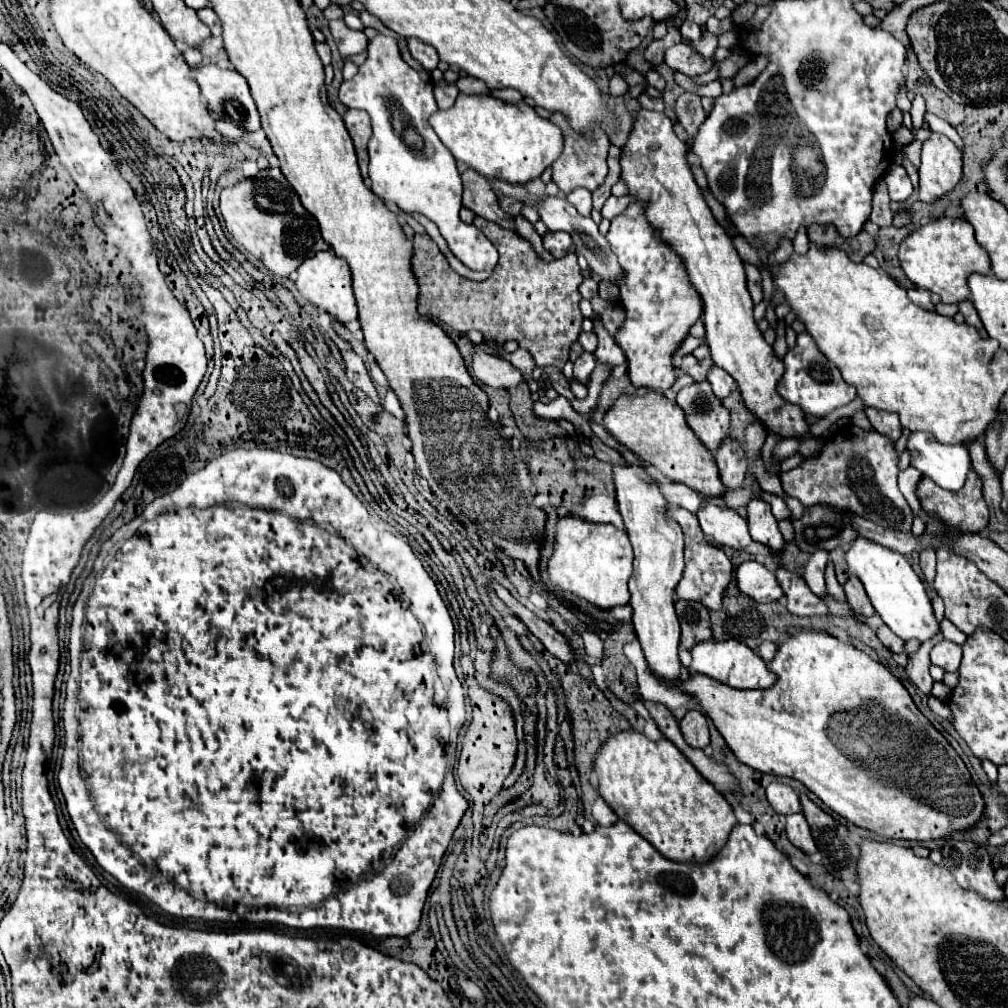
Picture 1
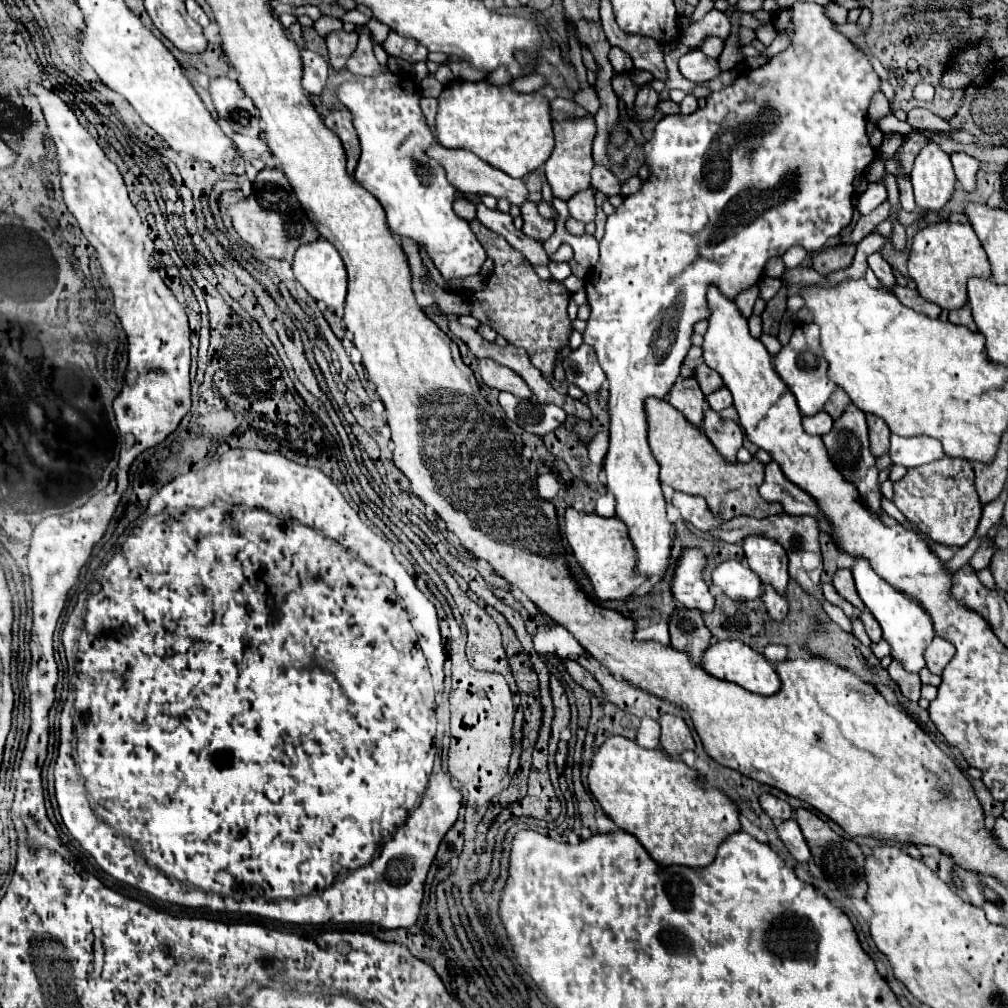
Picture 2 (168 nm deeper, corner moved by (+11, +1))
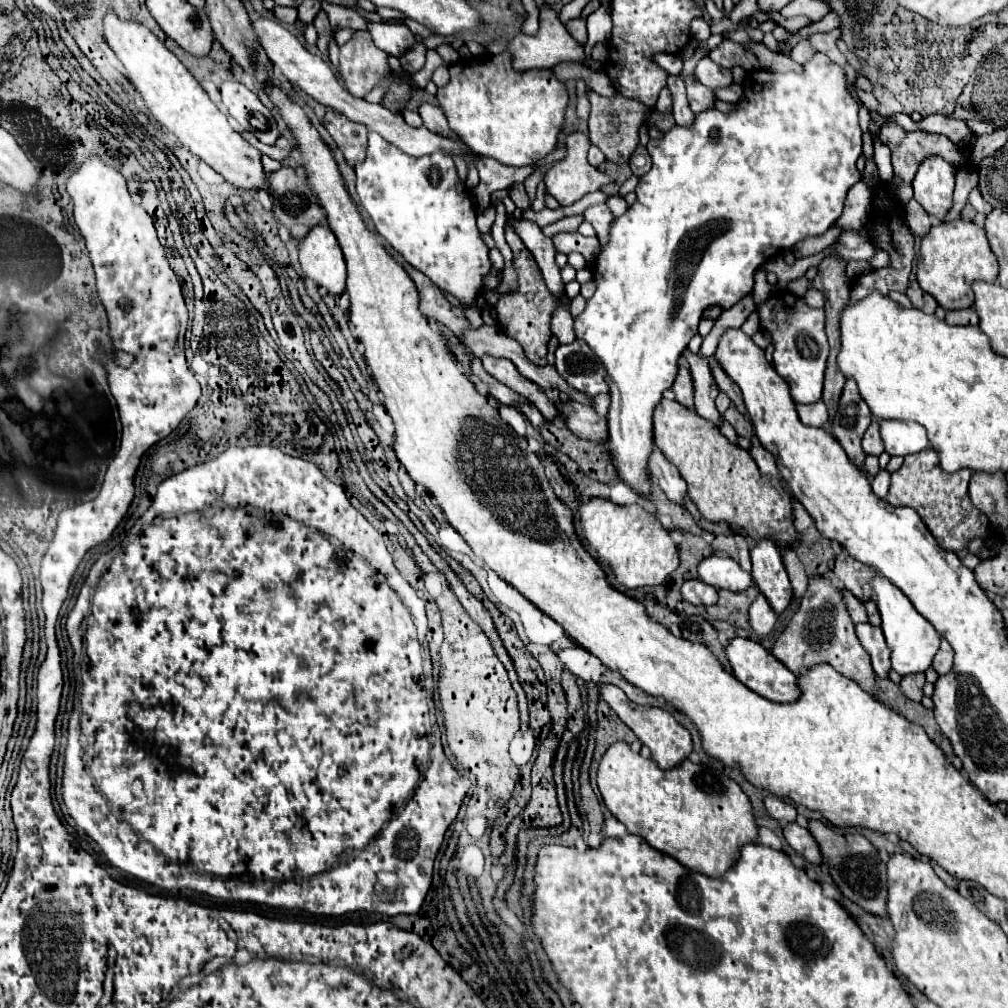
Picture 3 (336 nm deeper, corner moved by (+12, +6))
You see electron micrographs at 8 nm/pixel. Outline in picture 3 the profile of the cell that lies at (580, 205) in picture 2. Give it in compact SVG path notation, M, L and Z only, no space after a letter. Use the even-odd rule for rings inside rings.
M601 203L601 205L587 207L585 213L583 213L583 217L585 217L585 221L589 221L589 223L595 227L597 237L599 237L601 247L603 247L603 245L609 241L609 225L611 225L611 221L613 221L613 215L611 215L611 211L607 209L607 205Z

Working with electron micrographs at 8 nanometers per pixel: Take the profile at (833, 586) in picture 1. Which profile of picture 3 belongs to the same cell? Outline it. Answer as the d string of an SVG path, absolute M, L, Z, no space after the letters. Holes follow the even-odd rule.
M841 591L843 593L843 599L845 599L845 605L849 607L849 615L853 619L853 623L867 623L867 613L865 613L865 607L859 599L853 597L853 593L849 591Z

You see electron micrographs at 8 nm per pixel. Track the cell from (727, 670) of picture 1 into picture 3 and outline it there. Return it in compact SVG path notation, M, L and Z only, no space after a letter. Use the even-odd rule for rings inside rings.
M731 639L729 645L725 647L727 659L731 663L733 675L747 685L751 691L759 693L761 697L769 699L769 701L777 701L777 703L791 703L797 699L799 689L797 689L797 677L781 663L777 661L767 649L763 649L759 643L749 641L749 639Z

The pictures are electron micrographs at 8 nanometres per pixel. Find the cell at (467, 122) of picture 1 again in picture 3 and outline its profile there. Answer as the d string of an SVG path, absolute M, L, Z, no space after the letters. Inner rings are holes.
M491 55L491 59L475 57L469 61L459 61L449 67L451 81L439 87L437 101L447 117L449 129L475 153L493 157L509 167L525 167L547 157L557 147L557 135L565 121L567 89L561 81L553 77L549 69L535 71L515 71L511 67L509 55Z

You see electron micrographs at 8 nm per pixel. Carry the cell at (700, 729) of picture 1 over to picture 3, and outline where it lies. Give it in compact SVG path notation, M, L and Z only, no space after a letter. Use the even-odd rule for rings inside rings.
M599 683L599 695L603 701L607 701L607 705L621 717L621 721L625 721L625 725L651 749L651 759L661 767L661 769L669 769L675 767L675 763L679 765L693 749L691 743L691 735L689 731L679 725L665 709L659 707L643 707L643 705L635 705L633 701L627 699L627 695L609 683Z

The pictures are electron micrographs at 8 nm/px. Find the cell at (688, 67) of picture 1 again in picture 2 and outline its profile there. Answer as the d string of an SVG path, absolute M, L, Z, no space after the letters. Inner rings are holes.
M696 50L680 58L680 72L686 80L694 84L702 84L702 82L710 82L712 78L716 78L722 70L718 66L718 60L708 58L702 50Z

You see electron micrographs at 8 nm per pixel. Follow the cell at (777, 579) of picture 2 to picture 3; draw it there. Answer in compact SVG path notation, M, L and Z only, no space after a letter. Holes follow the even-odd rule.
M761 539L751 549L751 563L753 563L753 581L767 597L775 613L783 613L793 597L793 589L781 559L777 545L771 539Z

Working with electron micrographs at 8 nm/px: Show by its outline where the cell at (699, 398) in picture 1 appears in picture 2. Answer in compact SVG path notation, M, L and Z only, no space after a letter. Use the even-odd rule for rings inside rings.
M694 378L678 380L668 394L668 402L674 408L678 408L692 424L696 424L696 426L702 424L706 400L704 400L704 394L702 394L702 390Z

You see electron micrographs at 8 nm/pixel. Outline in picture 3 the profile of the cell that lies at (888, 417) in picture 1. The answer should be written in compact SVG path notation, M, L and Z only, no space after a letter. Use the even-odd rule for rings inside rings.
M873 421L869 425L869 429L865 431L865 437L863 437L863 451L867 455L881 455L885 449L883 449L883 443L881 443L881 435L879 435L879 421Z

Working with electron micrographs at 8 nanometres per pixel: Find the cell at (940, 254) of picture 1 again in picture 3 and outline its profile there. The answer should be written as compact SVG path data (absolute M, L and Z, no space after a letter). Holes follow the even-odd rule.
M949 221L935 223L931 231L921 239L921 257L917 261L917 281L923 291L933 295L943 309L965 309L973 305L973 281L993 283L997 279L999 267L991 253L985 237L985 229L971 221Z

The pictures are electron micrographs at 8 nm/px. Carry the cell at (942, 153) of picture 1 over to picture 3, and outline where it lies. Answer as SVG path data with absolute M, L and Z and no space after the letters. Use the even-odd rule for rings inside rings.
M939 155L925 159L913 179L915 201L933 217L943 219L951 209L955 171Z

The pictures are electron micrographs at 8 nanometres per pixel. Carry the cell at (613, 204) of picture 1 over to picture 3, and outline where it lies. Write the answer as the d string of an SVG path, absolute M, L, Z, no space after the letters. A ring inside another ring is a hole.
M613 195L613 197L609 197L609 199L607 199L607 207L611 209L611 213L613 213L615 217L619 217L619 215L623 215L623 213L625 213L627 203L625 203L625 199L623 199L621 195Z

